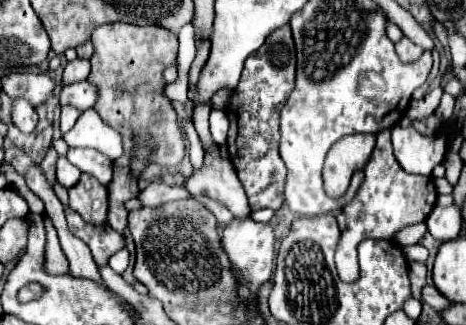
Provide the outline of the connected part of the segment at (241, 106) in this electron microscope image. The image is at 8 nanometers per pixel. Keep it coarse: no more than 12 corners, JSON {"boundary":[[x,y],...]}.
{"boundary":[[290,27],[246,59],[226,111],[252,211],[284,203],[278,117],[294,87]]}

